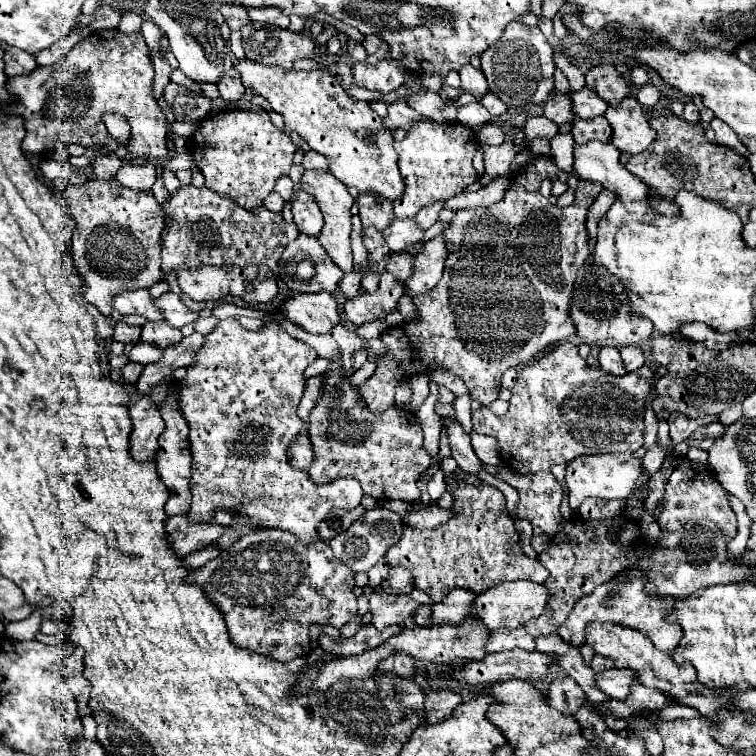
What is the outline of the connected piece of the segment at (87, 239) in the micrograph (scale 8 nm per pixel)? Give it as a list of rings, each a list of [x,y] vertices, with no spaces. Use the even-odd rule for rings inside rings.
[[[88,179],[84,185],[70,185],[64,199],[76,221],[72,235],[74,269],[82,279],[84,299],[104,315],[112,311],[112,297],[126,289],[148,289],[164,277],[160,269],[162,209],[152,191],[134,191],[116,179]]]

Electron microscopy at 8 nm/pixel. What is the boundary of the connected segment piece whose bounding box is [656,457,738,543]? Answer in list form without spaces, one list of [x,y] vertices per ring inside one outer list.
[[[688,457],[680,459],[680,465],[672,471],[670,479],[666,481],[664,487],[664,501],[662,501],[662,511],[658,515],[658,525],[660,529],[666,531],[678,531],[690,517],[706,517],[726,533],[726,543],[730,543],[736,537],[738,525],[736,525],[736,515],[730,507],[730,493],[722,489],[722,485],[716,481],[714,473],[710,473],[710,467],[704,463],[696,463]]]

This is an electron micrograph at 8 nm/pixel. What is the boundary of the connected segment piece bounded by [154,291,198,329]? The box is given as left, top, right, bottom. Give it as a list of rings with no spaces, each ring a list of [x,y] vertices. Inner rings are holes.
[[[172,291],[164,293],[162,297],[156,297],[154,307],[164,315],[164,321],[168,325],[174,325],[178,329],[188,325],[188,323],[194,323],[198,319],[198,313],[190,311],[188,307],[184,307],[180,297],[176,293],[172,293]]]

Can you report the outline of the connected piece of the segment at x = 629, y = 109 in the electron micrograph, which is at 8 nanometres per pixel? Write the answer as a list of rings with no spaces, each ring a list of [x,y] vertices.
[[[630,95],[618,107],[608,107],[604,117],[610,121],[614,135],[612,143],[628,155],[638,155],[654,141],[656,133],[650,129],[648,117],[644,115],[640,101]]]

